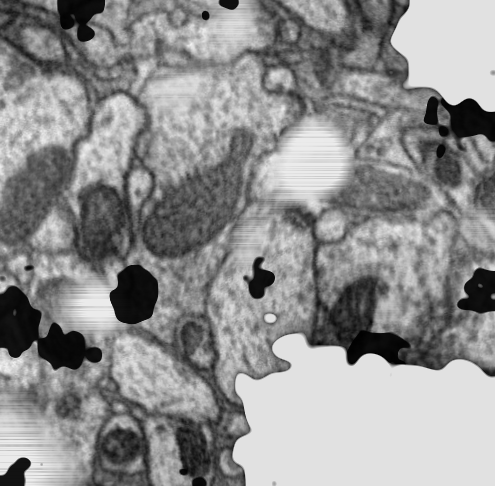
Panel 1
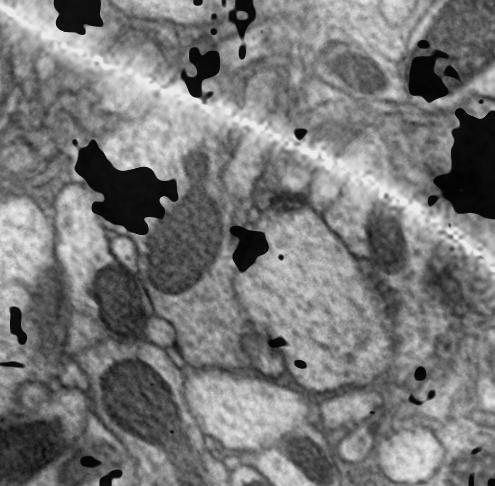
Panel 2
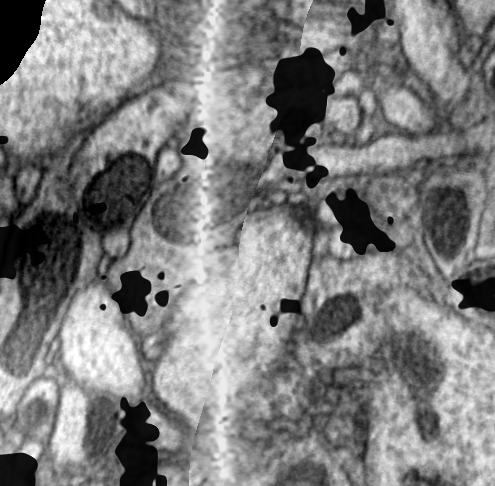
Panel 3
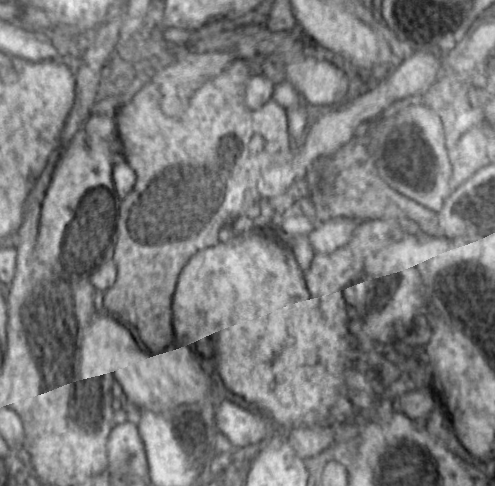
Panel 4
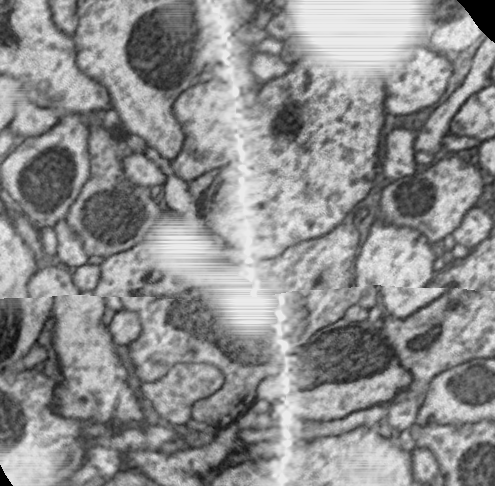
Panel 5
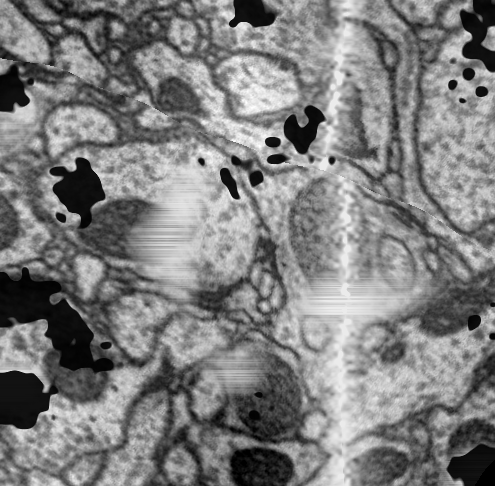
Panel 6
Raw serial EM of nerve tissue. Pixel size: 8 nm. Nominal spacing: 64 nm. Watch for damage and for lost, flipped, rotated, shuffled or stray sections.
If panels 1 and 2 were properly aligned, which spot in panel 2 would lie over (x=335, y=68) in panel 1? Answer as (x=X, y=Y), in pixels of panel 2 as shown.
(x=222, y=45)

